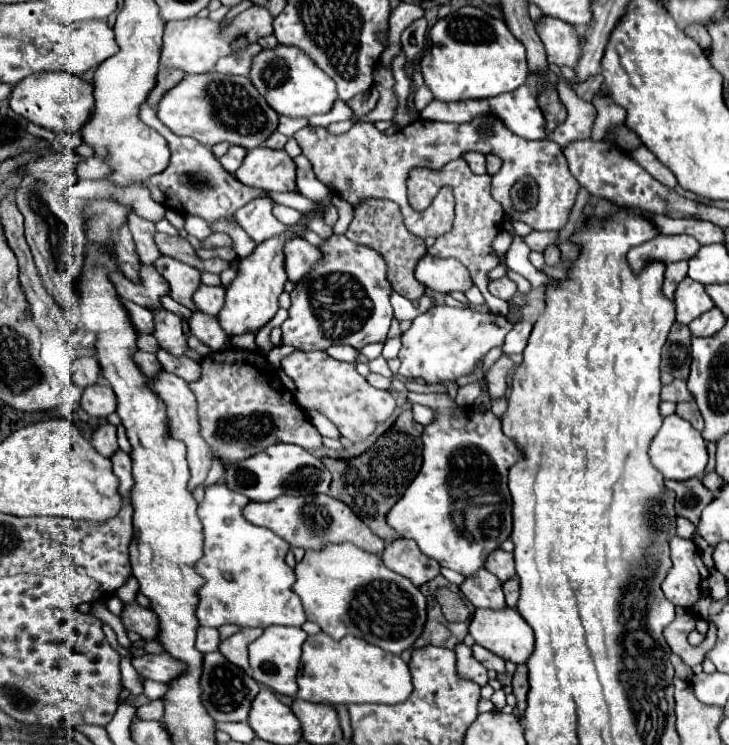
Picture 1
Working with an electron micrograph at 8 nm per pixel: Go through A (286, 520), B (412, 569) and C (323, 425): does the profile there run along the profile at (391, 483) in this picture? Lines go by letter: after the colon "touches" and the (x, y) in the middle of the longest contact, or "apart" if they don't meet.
A: touches (357, 517)
B: touches (393, 540)
C: apart

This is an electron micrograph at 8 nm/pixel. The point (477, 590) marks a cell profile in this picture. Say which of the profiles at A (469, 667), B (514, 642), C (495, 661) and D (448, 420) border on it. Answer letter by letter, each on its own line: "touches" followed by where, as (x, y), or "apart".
A: apart
B: touches (491, 608)
C: apart
D: touches (474, 571)

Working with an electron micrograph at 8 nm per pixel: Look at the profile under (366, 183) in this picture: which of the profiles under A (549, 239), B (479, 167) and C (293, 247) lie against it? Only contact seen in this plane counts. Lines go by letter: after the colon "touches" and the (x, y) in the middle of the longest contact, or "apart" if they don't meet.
A: touches (544, 230)
B: touches (473, 151)
C: apart

